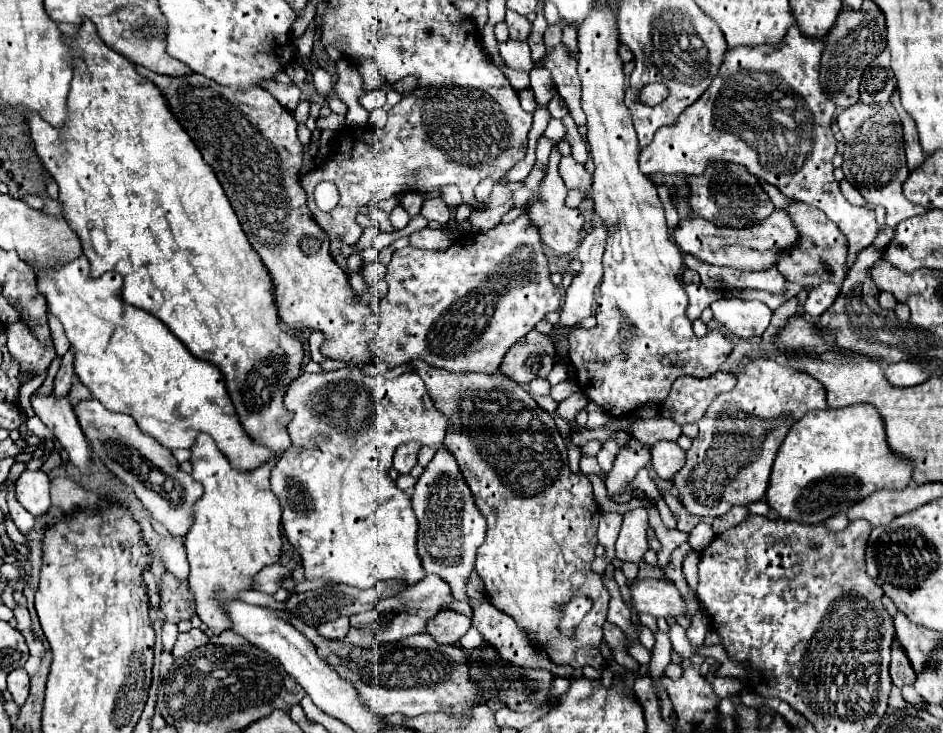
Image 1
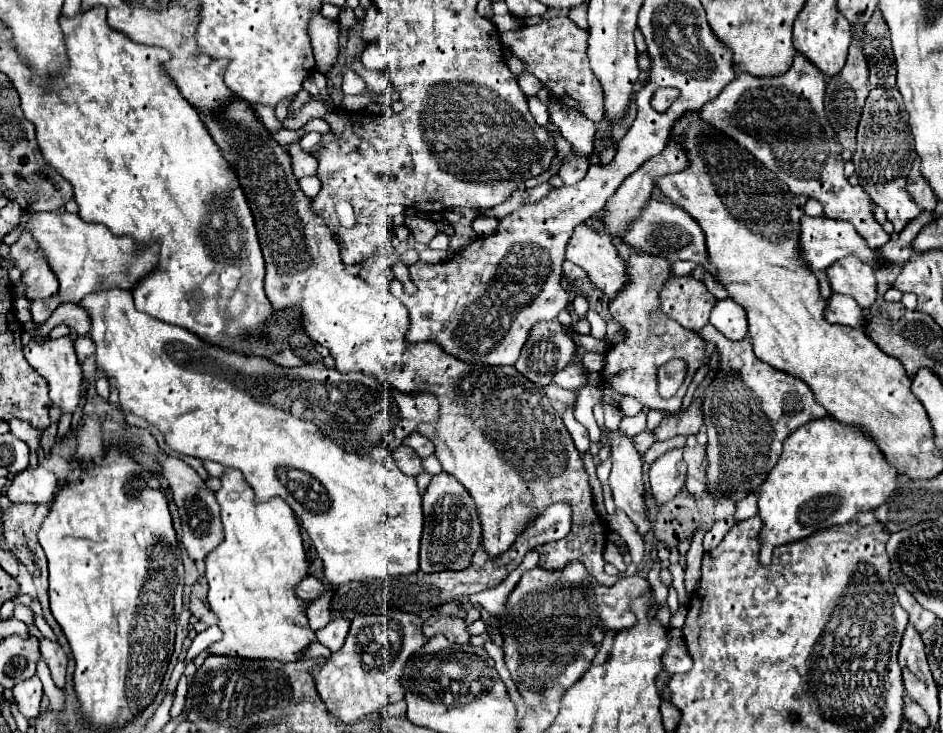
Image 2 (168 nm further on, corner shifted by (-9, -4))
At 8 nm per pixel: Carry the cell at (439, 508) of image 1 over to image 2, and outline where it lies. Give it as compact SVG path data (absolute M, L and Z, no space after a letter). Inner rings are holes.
M441 471L431 477L423 493L423 513L425 529L421 539L421 571L423 573L441 573L441 571L463 571L471 565L475 551L481 547L481 525L477 519L477 507L469 491Z

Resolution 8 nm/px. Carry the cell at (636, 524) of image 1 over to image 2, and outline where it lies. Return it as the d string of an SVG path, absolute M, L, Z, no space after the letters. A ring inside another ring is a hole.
M617 429L611 431L611 461L613 469L609 483L615 507L629 515L629 519L637 525L637 533L645 539L651 531L651 521L645 507L645 483L641 473L643 461L631 443L631 437L619 435Z

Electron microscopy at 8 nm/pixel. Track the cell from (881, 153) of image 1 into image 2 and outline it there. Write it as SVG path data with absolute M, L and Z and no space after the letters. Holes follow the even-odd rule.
M885 87L871 89L857 127L857 149L853 153L853 163L855 173L859 175L859 185L877 205L887 211L887 219L895 225L895 233L901 233L909 221L923 213L905 189L907 173L915 157L915 143L911 141L911 127L907 125L907 111L903 109L899 91Z

